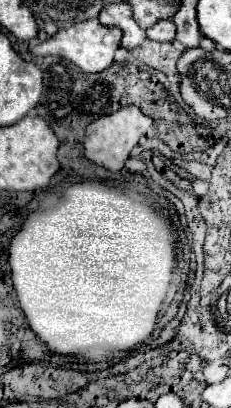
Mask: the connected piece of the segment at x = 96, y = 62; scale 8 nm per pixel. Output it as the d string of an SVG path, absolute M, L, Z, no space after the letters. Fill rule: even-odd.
M86 19L66 29L58 29L44 43L36 45L32 53L34 55L56 55L56 57L72 61L84 73L100 73L114 63L114 53L120 47L120 39L122 39L122 33L116 27L104 27L98 23L98 19Z

